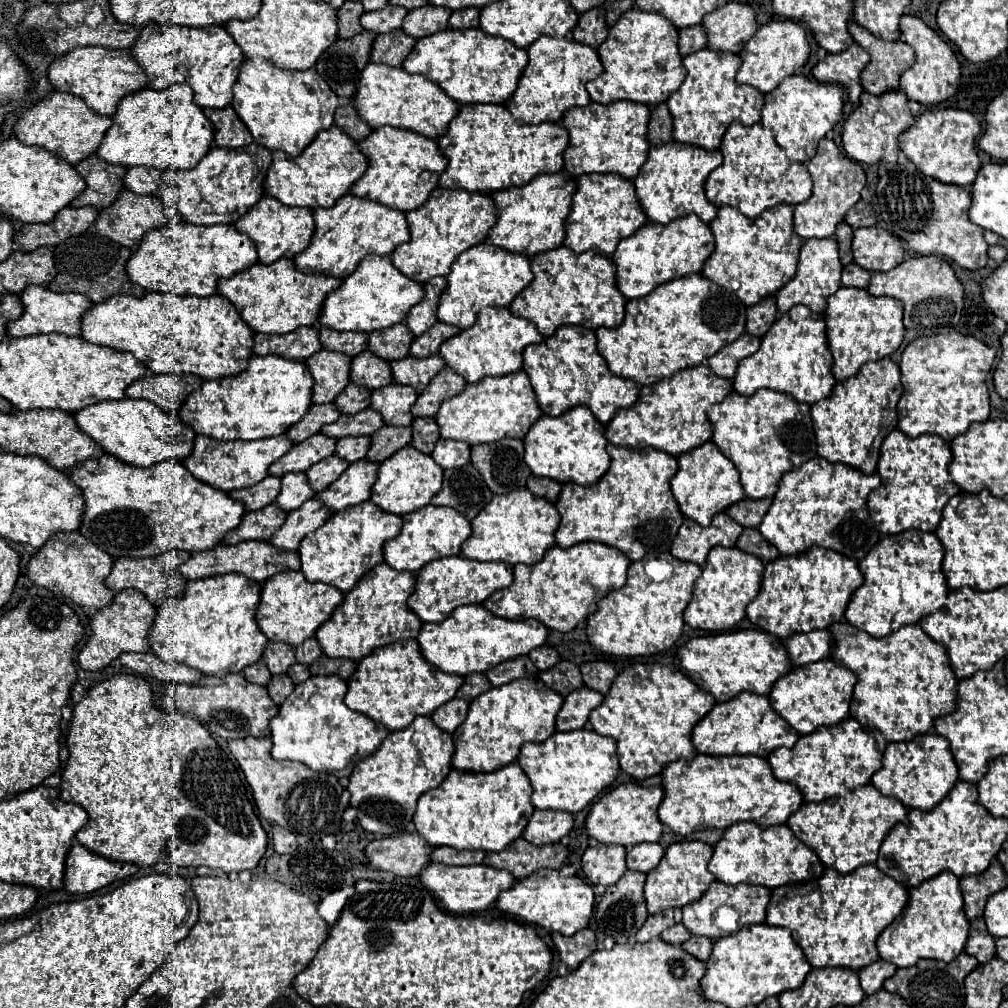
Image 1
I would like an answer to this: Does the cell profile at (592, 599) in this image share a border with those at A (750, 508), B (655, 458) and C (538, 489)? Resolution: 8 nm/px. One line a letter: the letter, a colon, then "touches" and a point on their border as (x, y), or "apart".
A: apart
B: touches (600, 543)
C: apart

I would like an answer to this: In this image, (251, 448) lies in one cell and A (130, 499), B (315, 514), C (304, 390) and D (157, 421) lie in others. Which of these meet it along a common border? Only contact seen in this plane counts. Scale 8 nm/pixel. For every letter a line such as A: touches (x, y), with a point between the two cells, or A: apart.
A: touches (200, 479)
B: apart
C: touches (239, 439)
D: touches (192, 449)

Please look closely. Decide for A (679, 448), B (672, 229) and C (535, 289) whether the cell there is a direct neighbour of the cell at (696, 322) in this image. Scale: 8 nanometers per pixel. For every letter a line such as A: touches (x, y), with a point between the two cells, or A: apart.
A: touches (673, 375)
B: touches (664, 283)
C: touches (620, 324)

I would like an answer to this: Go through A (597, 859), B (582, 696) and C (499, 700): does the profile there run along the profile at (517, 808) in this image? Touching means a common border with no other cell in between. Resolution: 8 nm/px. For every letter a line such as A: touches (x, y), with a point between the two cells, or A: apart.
A: apart
B: apart
C: touches (481, 771)

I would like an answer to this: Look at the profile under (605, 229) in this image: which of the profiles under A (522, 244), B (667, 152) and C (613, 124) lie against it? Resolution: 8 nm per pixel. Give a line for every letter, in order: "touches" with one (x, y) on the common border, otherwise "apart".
A: touches (569, 211)
B: touches (639, 202)
C: touches (606, 173)

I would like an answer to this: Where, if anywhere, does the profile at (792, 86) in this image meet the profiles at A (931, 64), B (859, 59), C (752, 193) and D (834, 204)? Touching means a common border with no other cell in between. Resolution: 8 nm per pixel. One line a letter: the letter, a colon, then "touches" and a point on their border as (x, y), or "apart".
A: apart
B: touches (832, 83)
C: touches (780, 145)
D: touches (816, 150)

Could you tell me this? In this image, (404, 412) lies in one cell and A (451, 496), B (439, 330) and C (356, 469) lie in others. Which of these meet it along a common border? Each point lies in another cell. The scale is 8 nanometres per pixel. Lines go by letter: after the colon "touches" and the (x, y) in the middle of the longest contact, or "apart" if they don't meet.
A: apart
B: apart
C: apart

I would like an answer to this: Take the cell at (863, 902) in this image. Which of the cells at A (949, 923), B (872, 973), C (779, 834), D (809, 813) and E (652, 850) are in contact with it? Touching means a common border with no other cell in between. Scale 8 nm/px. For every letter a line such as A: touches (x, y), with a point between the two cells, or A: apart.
A: touches (889, 923)
B: touches (868, 964)
C: touches (785, 885)
D: touches (849, 871)
E: apart

